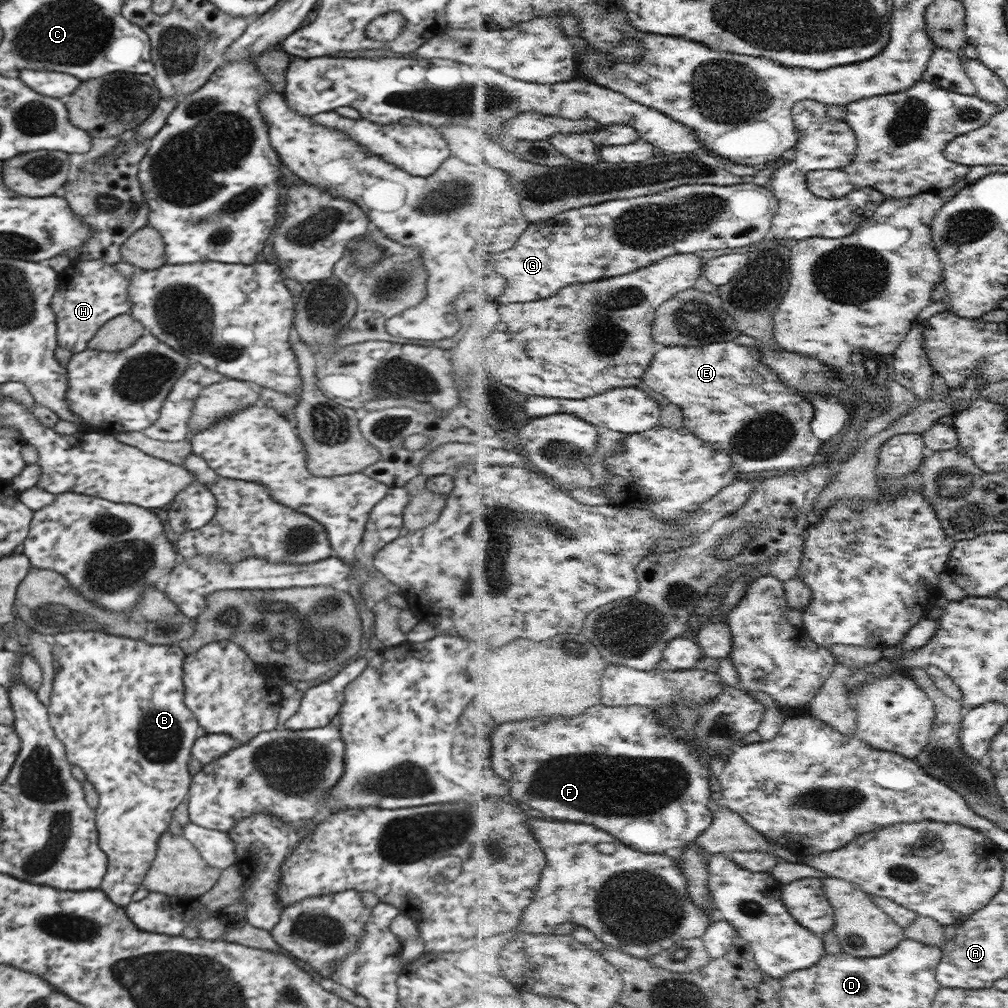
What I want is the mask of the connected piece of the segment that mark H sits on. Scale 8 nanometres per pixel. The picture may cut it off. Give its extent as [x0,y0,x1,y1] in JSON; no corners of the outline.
[51,260,133,354]

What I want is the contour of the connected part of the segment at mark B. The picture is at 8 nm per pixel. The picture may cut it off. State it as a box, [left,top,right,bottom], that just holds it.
[47,630,201,908]

